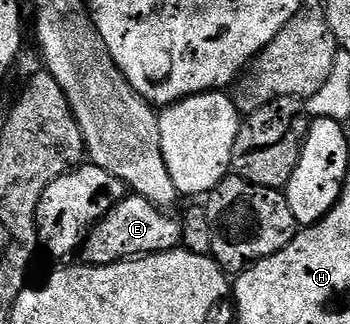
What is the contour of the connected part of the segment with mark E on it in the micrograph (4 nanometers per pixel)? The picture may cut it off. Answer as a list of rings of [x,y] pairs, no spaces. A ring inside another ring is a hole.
[[[129,193],[114,209],[100,222],[97,222],[87,234],[82,243],[83,261],[90,266],[109,266],[115,262],[127,262],[130,258],[146,254],[161,254],[167,250],[175,250],[185,241],[186,230],[176,218],[171,218],[167,209],[154,205],[141,194]]]

